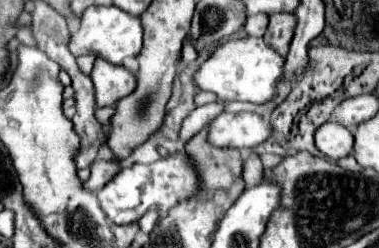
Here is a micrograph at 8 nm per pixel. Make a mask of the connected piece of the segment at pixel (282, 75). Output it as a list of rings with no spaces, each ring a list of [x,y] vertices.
[[[261,37],[229,39],[219,45],[215,53],[201,65],[195,75],[195,83],[203,91],[213,91],[219,99],[249,101],[255,105],[269,103],[277,97],[277,87],[287,79],[285,57],[269,47]]]

